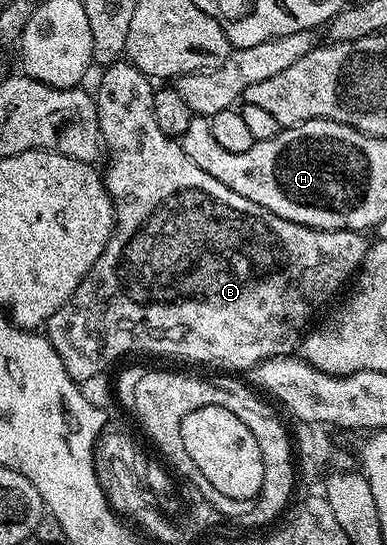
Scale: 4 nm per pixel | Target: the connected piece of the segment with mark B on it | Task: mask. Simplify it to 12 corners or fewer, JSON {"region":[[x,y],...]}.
{"region":[[130,61],[93,98],[115,232],[45,324],[82,385],[130,351],[247,372],[368,240],[185,157]]}

